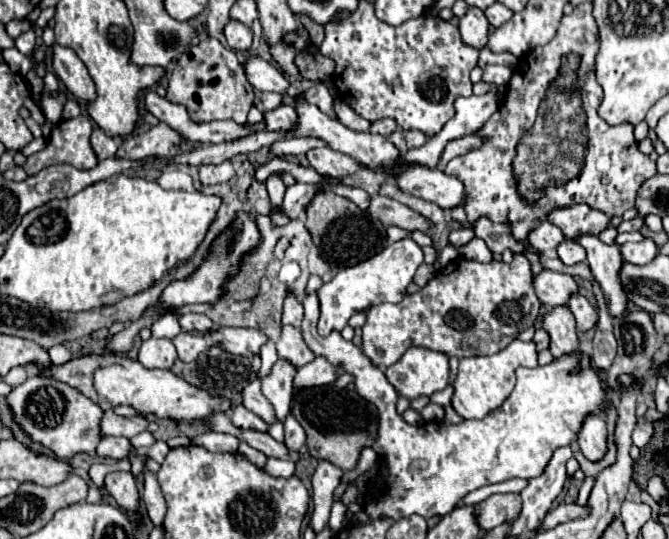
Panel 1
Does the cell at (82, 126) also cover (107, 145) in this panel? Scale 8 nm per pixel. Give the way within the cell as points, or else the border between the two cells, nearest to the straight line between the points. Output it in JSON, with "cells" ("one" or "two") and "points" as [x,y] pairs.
{"cells":"two","points":[[94,125],[90,142],[99,161]]}

